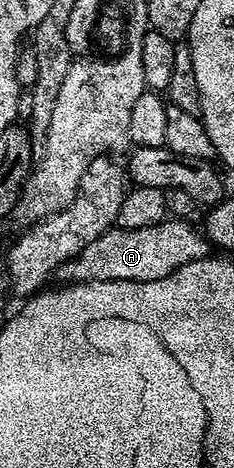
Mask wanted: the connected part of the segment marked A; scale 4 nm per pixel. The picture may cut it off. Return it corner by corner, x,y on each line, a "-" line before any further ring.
168,220
159,226
120,230
112,228
97,236
93,244
85,244
77,256
73,256
57,271
63,284
80,282
152,282
170,278
182,271
185,264
208,257
208,239
202,229
194,230
187,220

